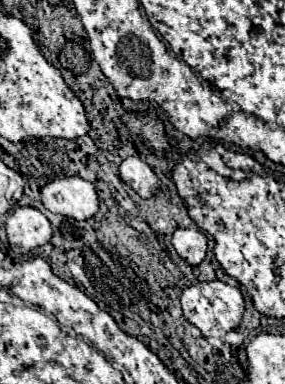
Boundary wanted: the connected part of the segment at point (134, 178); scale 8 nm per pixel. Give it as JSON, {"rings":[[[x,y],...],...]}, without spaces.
{"rings":[[[128,157],[128,159],[122,161],[122,165],[120,165],[120,179],[126,185],[130,185],[144,199],[154,197],[154,191],[160,189],[158,175],[140,157]]]}

